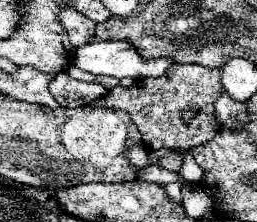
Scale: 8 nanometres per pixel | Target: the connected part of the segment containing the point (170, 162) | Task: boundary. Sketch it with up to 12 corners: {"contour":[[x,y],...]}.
{"contour":[[172,151],[158,159],[158,165],[178,173],[182,155]]}

